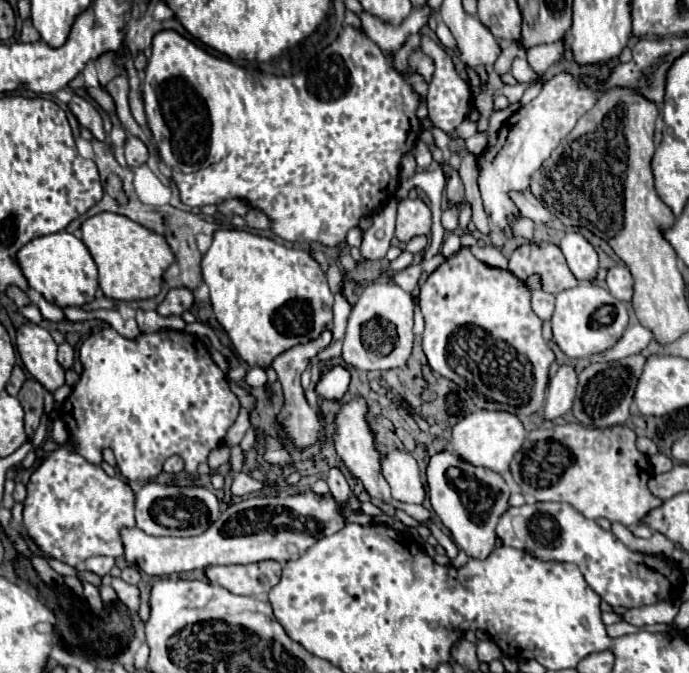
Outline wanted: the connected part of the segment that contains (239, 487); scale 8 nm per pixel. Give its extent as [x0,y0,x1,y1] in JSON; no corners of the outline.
[231,472,263,495]

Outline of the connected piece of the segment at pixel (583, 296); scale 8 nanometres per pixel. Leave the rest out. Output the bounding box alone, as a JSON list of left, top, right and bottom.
[551,283,629,359]

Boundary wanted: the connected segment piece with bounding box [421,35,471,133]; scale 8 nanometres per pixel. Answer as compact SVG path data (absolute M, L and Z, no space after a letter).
M427 35L421 37L421 51L435 61L435 73L433 73L433 79L431 79L431 83L429 83L429 93L427 93L429 117L431 117L431 121L433 121L439 129L443 129L445 133L451 133L451 131L467 117L467 113L469 113L469 109L471 109L469 85L467 85L463 79L459 79L459 73L455 71L455 67L453 67L453 63L451 63L451 59L447 57L445 49L443 49L439 43L435 43L433 39L429 39Z

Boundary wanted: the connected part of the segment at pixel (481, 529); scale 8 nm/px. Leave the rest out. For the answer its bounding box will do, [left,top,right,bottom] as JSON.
[427,449,509,559]

